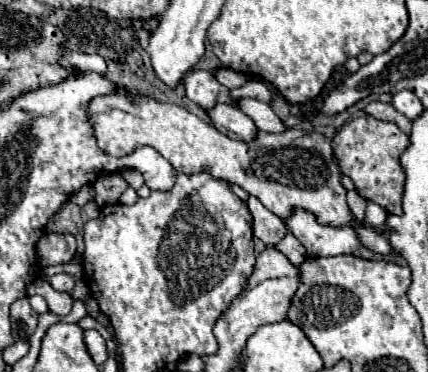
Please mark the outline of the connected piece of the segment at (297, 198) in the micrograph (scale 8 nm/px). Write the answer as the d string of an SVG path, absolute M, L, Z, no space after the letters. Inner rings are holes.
M135 90L91 98L87 116L93 124L97 146L109 156L121 158L151 144L179 174L209 172L211 176L237 184L247 194L257 196L263 206L279 218L287 218L293 210L301 208L313 214L319 224L353 226L359 242L377 254L393 252L383 234L353 222L353 214L345 202L347 190L339 182L339 166L333 164L331 140L319 132L287 128L281 134L259 132L259 140L253 140L251 144L237 142L223 136L215 126L203 122L185 108L157 102Z

